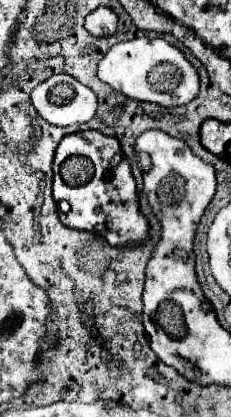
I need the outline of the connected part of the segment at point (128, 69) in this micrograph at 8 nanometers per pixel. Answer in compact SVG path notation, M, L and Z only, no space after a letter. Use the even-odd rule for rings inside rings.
M142 36L114 44L98 64L98 78L128 98L140 102L154 102L166 108L192 102L200 90L200 78L196 68L184 58L184 54L176 46L170 46L162 38L148 40Z

